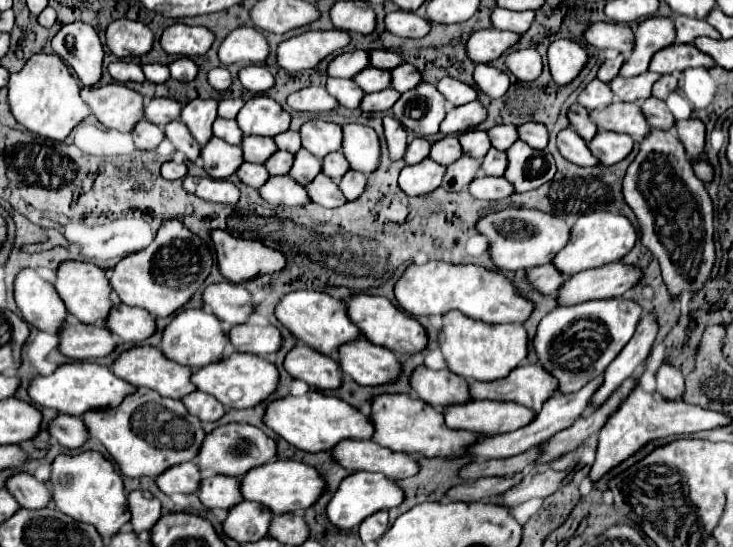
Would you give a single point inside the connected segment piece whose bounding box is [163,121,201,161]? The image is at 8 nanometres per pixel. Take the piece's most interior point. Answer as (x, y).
(175, 131)

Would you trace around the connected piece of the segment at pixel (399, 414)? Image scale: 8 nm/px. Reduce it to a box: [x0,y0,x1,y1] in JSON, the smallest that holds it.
[369,393,477,457]

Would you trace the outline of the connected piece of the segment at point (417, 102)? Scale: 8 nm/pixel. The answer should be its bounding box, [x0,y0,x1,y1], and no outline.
[391,81,445,137]

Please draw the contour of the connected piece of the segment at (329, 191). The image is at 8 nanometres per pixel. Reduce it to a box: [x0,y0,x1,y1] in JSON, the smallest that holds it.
[305,173,347,207]

